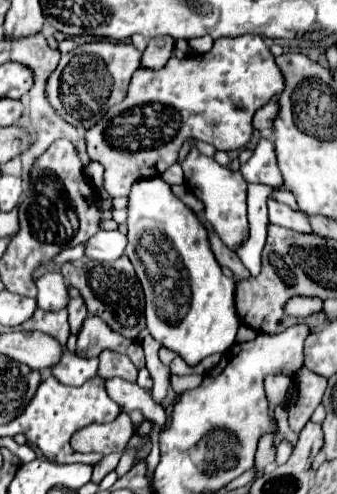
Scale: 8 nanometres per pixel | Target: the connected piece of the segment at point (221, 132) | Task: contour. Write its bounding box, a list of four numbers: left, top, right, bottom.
[85,35,283,199]

